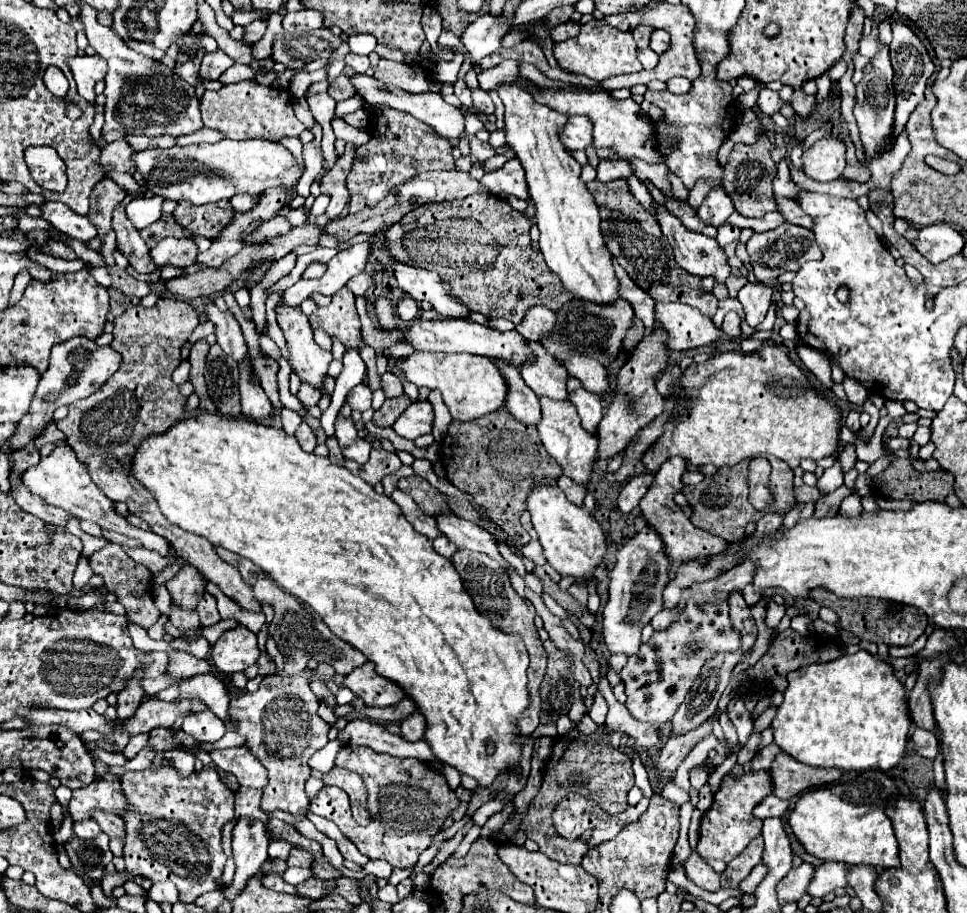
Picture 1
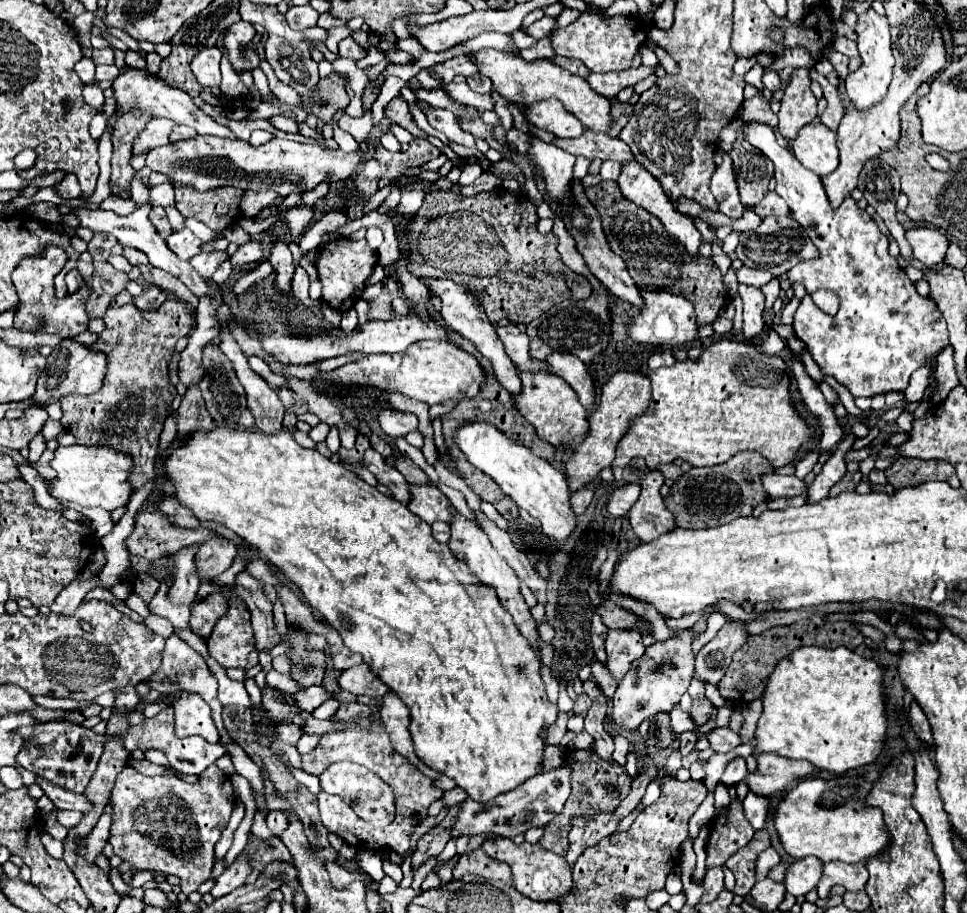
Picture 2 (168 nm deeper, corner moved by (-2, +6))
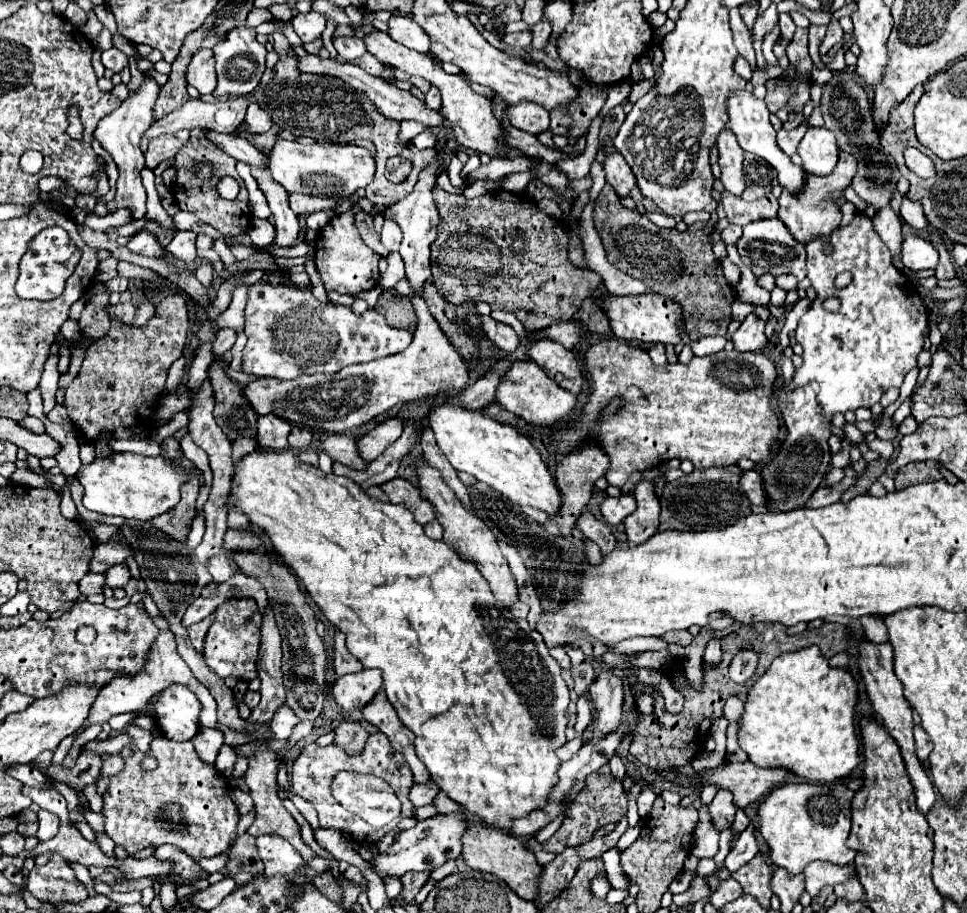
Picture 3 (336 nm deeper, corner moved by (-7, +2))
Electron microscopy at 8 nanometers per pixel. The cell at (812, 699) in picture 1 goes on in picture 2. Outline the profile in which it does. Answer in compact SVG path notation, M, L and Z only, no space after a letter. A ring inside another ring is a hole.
M800 647L788 659L784 659L780 665L776 665L774 675L770 675L770 679L768 679L768 685L766 685L766 691L764 691L764 711L762 711L762 717L760 717L758 727L756 727L756 739L758 739L756 755L778 753L778 755L788 757L788 759L806 759L812 765L816 765L818 769L826 769L830 773L846 773L850 769L858 769L862 765L874 763L880 757L880 753L884 751L886 741L888 741L886 731L888 731L888 715L886 715L884 669L876 661L864 659L864 657L856 655L852 649L846 649L846 647L838 647L836 651L828 651L828 649L822 649L822 647Z

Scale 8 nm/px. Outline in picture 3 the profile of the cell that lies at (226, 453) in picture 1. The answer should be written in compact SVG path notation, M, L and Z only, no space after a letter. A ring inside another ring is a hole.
M255 451L255 453L249 453L239 465L235 465L233 487L231 487L227 507L231 505L245 511L253 529L269 535L271 543L275 545L275 551L283 557L283 561L299 577L309 597L319 605L325 617L339 631L347 635L349 653L355 659L359 659L365 669L375 667L383 673L383 689L391 705L397 709L401 723L415 733L415 739L413 739L415 753L427 767L431 781L439 785L441 791L445 791L455 803L463 805L467 811L475 813L487 827L499 827L499 829L511 829L513 819L527 817L531 811L543 809L547 805L549 793L559 781L557 769L561 761L555 751L563 747L567 741L565 739L565 727L567 727L565 711L569 705L569 689L561 677L559 663L549 655L541 635L529 627L527 619L519 619L519 623L507 623L501 617L501 605L497 603L495 595L489 589L489 583L485 583L485 579L479 575L473 563L465 563L463 559L459 559L459 555L451 547L447 547L443 541L429 539L423 533L423 527L415 523L413 515L409 515L405 507L393 505L393 503L381 503L369 497L351 479L337 477L335 473L325 475L319 467L305 467L305 463L297 463L297 457L291 451L283 451L283 453Z

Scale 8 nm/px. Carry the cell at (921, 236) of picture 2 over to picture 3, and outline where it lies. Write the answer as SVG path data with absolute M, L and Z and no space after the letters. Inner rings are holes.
M909 235L901 245L901 263L911 271L935 269L939 263L939 255L927 239L919 235Z

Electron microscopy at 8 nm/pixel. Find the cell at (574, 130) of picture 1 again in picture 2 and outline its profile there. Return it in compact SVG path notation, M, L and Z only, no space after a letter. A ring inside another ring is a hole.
M548 99L544 103L532 103L528 107L528 121L538 129L546 129L556 137L580 137L584 133L584 125L576 115L564 109L558 99Z

